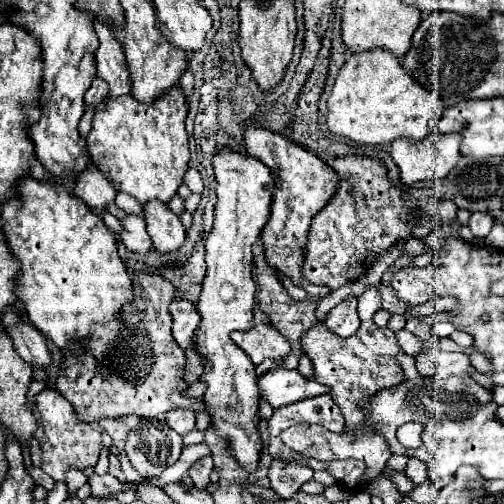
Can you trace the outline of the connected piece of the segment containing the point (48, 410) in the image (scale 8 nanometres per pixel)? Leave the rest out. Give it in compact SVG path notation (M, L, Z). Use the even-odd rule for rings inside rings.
M46 387L44 391L38 393L36 397L36 405L38 411L42 415L42 425L44 425L44 433L46 437L42 439L42 471L46 475L50 475L54 481L62 481L66 483L66 473L70 469L78 469L78 471L86 471L88 467L94 467L98 463L100 451L102 451L102 433L96 425L92 423L84 423L76 417L76 411L72 409L72 405L68 405L68 399L58 393L56 389Z

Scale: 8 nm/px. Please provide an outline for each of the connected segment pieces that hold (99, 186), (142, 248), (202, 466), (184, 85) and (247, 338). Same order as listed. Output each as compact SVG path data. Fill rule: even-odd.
M90 165L80 175L80 179L76 181L74 193L90 209L100 209L100 211L104 211L114 201L114 197L116 197L116 191L114 191L112 183L94 165Z
M128 215L126 221L122 223L122 233L120 233L120 239L122 243L134 251L134 253L140 253L140 255L148 255L152 251L152 241L146 233L146 223L144 219L136 217L136 215Z
M202 457L202 459L198 459L198 461L190 467L188 475L192 477L196 489L202 489L202 491L208 489L208 485L210 485L210 471L212 471L212 469L214 469L212 457Z
M186 69L184 75L180 77L180 89L184 91L186 99L190 99L190 95L194 93L194 77L192 77L192 71L190 69Z
M262 323L250 331L236 331L232 333L232 341L250 355L254 365L268 357L278 359L290 353L288 339L284 339L282 333L278 333L278 329L274 329L270 323Z

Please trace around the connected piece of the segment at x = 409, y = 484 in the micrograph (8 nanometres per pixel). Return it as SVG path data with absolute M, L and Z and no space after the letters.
M390 471L388 477L390 477L390 481L394 483L394 487L396 487L402 495L408 495L410 491L414 491L414 489L418 487L412 479L408 479L406 471Z

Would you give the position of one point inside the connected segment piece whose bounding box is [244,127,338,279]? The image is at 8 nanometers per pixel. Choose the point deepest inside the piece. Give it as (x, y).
(304, 183)

